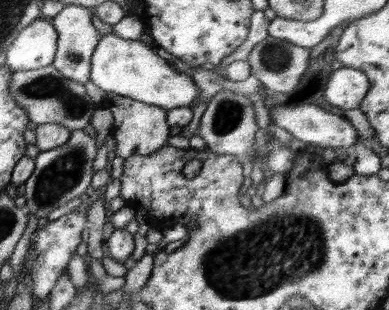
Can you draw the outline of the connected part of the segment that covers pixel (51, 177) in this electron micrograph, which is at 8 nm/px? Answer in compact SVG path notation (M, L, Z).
M83 129L71 132L71 140L60 149L40 152L34 159L35 170L24 182L26 186L27 214L32 213L39 220L84 193L91 192L93 161L97 155L96 139L84 132Z

